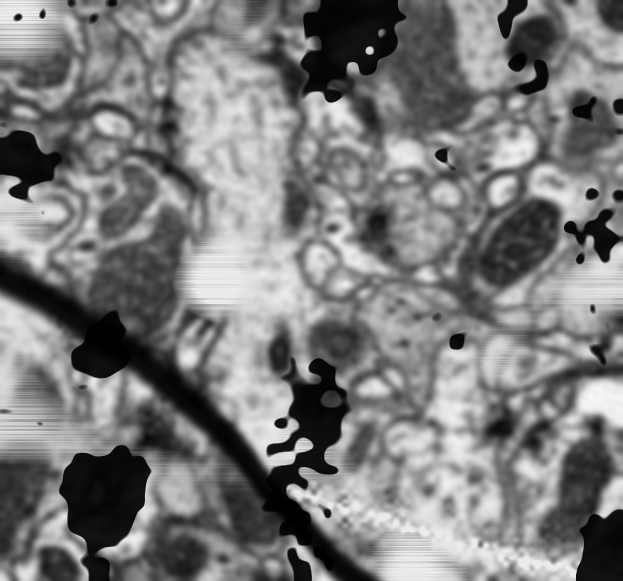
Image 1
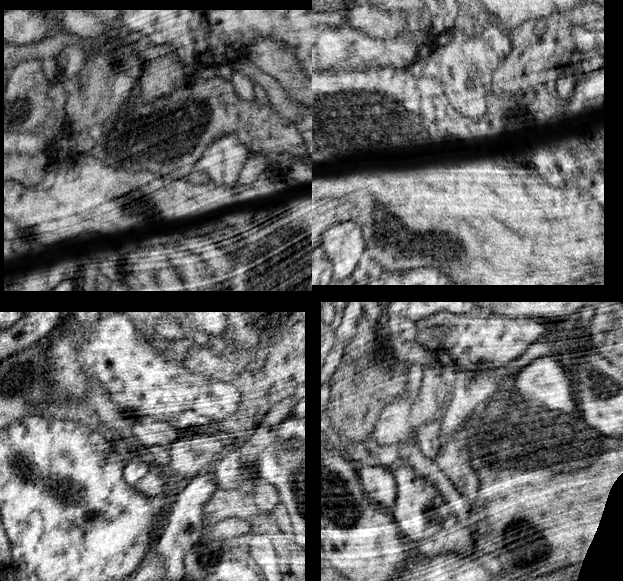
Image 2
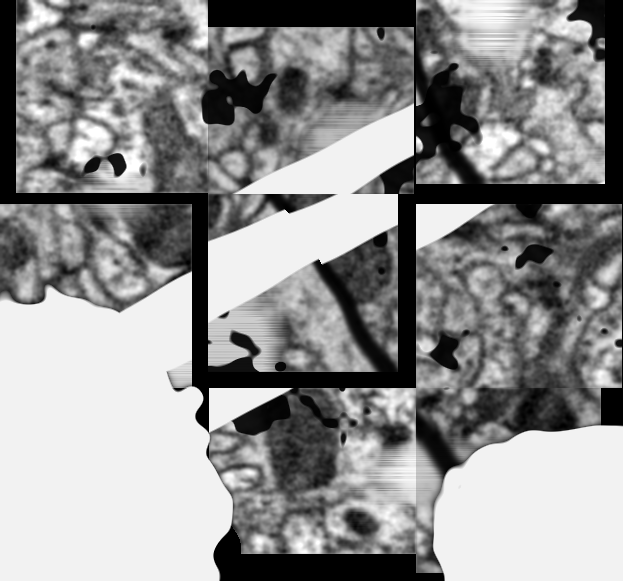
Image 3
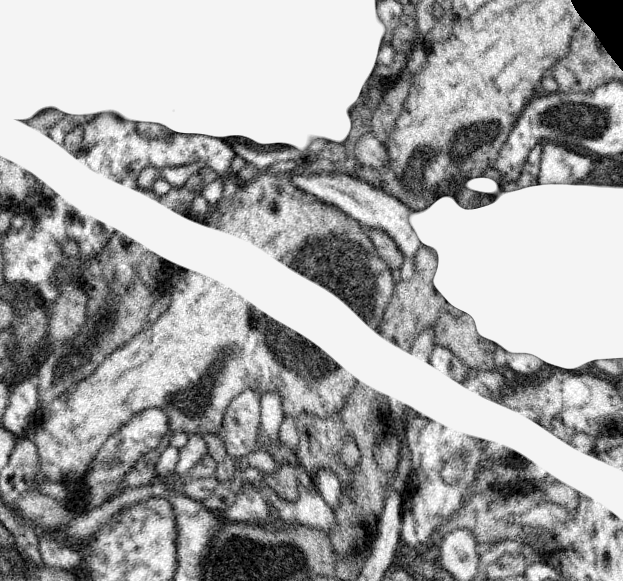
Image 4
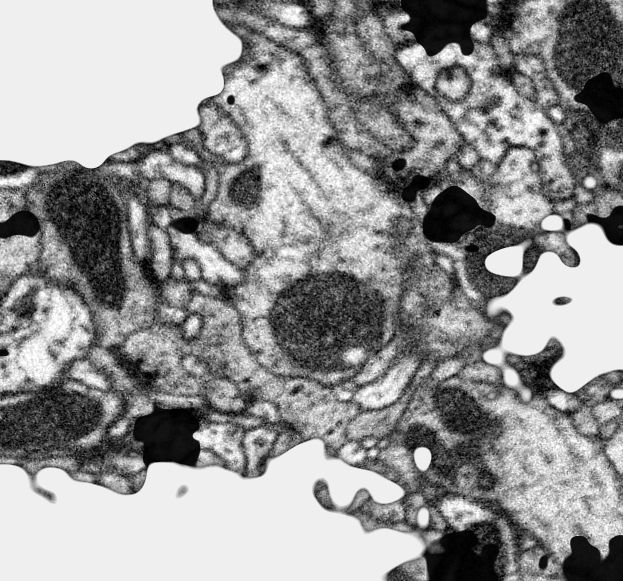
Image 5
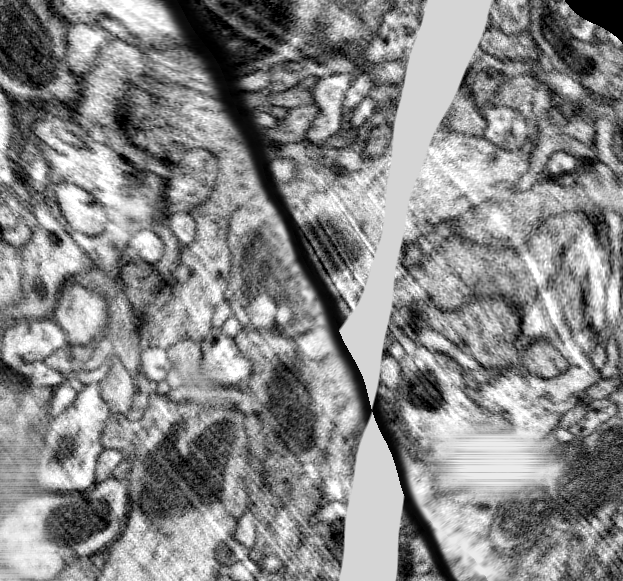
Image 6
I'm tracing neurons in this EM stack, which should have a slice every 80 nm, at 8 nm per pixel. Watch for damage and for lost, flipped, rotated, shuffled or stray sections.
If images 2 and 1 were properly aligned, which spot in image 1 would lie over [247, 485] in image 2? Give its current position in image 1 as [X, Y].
[544, 300]

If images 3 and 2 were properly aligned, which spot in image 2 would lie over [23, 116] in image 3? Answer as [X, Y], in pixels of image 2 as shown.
[503, 50]

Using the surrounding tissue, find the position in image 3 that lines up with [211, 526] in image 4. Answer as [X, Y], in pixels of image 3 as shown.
[494, 433]

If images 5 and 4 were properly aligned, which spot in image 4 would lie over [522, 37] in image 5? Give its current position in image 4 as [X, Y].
[10, 184]

